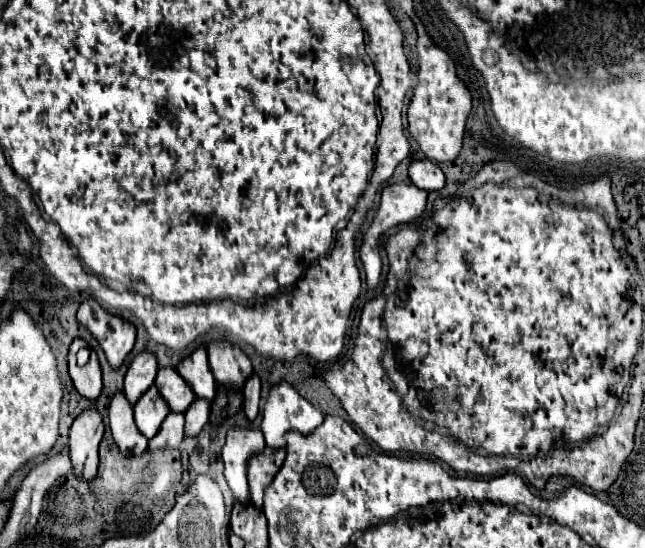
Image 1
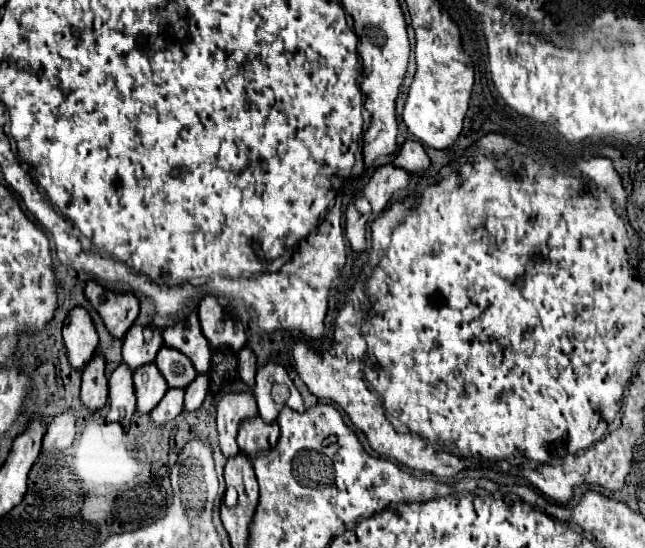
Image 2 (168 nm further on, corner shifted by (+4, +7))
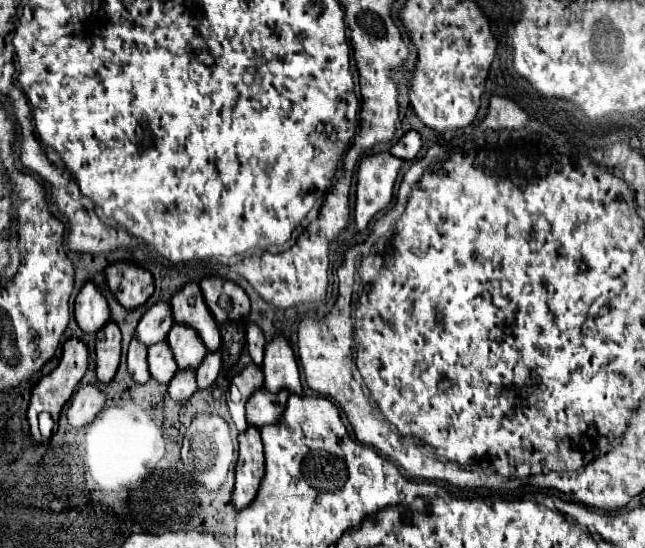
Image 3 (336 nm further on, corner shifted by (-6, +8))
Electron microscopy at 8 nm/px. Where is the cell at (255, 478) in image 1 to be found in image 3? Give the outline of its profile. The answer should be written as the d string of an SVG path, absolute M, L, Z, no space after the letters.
M266 389L258 391L250 403L246 403L246 419L252 427L264 427L264 425L276 425L280 423L286 401L288 401L288 391L280 391L278 395L270 395Z

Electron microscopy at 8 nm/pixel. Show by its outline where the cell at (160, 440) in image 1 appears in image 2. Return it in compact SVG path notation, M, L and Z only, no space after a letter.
M168 388L168 392L156 404L156 408L150 412L150 416L156 424L172 422L182 412L182 404L184 404L184 390L182 388Z

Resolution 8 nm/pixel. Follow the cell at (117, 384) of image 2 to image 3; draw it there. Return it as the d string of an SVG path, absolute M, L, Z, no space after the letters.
M136 337L130 343L130 351L128 351L128 373L130 377L138 383L144 385L150 379L148 373L148 363L146 363L146 347L142 347Z

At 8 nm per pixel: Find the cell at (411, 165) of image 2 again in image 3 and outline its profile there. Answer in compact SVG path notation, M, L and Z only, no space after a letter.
M408 131L392 149L390 153L402 161L414 161L416 155L420 153L422 149L422 139L420 139L420 133L418 131Z

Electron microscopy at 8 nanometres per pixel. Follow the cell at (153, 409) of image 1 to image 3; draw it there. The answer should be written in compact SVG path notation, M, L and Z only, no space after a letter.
M160 343L158 347L148 347L148 367L152 379L160 385L168 385L178 371L174 355L170 355L170 347L166 347L164 343Z

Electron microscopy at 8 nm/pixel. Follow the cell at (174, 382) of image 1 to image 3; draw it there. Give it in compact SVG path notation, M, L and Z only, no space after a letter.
M176 323L170 329L166 343L170 345L180 371L186 371L186 369L196 371L206 357L206 349L202 347L202 341L198 339L198 335L194 335L194 331L190 331L190 327L178 327Z

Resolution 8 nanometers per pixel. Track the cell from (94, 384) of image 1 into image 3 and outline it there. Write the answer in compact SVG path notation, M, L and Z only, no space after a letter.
M88 281L78 293L76 307L74 307L74 317L76 317L78 327L84 333L98 333L110 321L108 303L100 295L98 287L92 281Z

